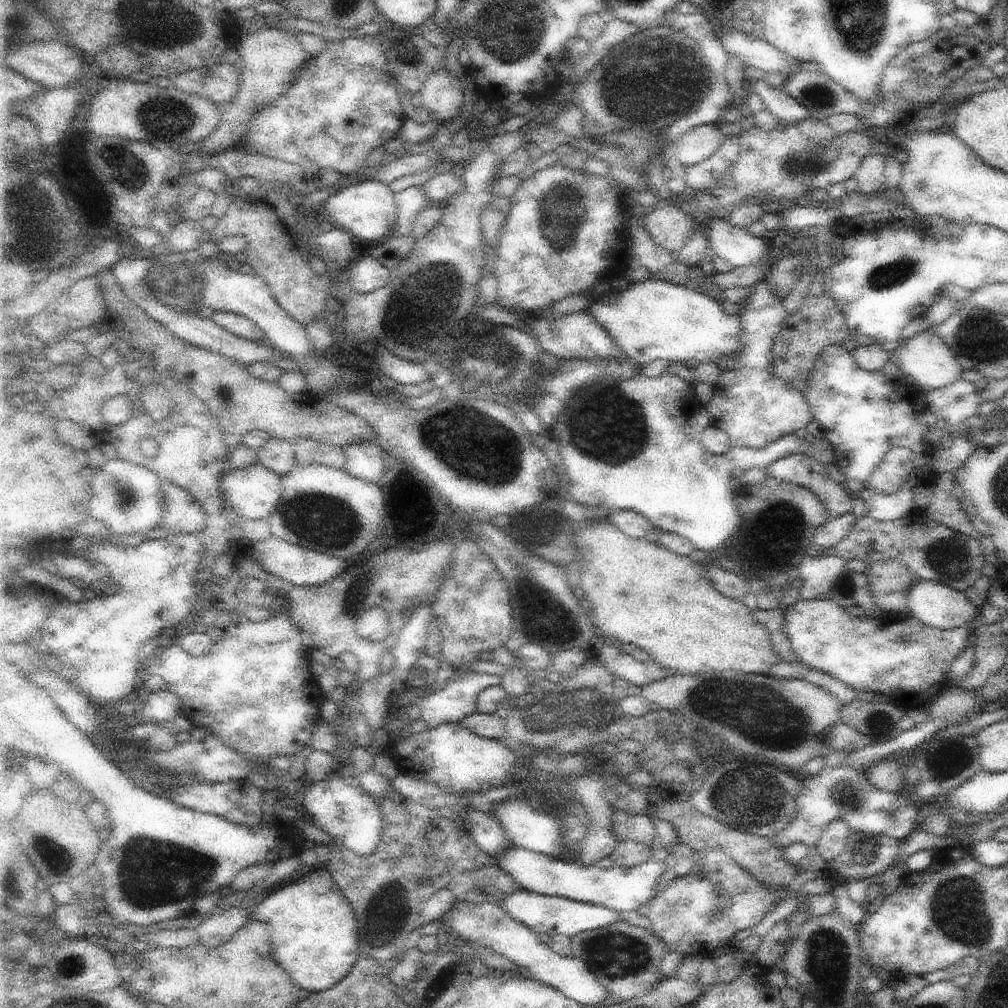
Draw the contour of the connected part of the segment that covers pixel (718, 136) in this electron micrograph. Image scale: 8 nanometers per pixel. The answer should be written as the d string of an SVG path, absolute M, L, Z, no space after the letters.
M714 125L697 126L674 140L676 157L684 166L693 165L710 158L723 143L723 132Z

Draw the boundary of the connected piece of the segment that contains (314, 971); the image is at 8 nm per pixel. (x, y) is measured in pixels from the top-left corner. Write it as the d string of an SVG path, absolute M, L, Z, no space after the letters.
M324 865L269 894L254 907L252 918L269 924L272 958L290 975L297 987L308 992L317 993L336 986L357 961L358 925L353 908Z

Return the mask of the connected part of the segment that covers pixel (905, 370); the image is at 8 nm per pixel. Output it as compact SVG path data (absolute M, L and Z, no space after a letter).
M930 329L919 331L911 338L906 339L895 350L895 355L901 373L907 376L915 387L922 389L930 396L936 389L952 386L956 380L961 378L964 371L950 347Z

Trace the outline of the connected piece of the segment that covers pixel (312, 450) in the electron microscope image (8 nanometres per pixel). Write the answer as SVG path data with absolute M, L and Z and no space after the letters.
M300 439L293 445L297 465L318 463L337 469L345 468L343 448L318 442L316 439Z

